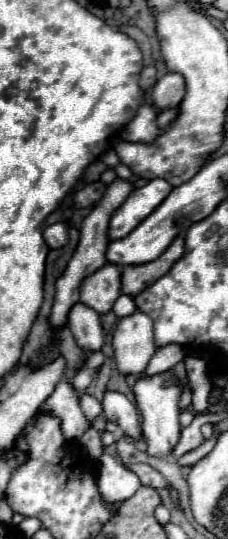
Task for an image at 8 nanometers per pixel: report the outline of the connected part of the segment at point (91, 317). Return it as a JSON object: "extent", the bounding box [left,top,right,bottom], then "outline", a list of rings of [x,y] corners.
{"extent":[69,303,103,351],"outline":[[[77,303],[69,311],[69,329],[83,351],[99,351],[103,345],[103,329],[99,315],[87,305]]]}

